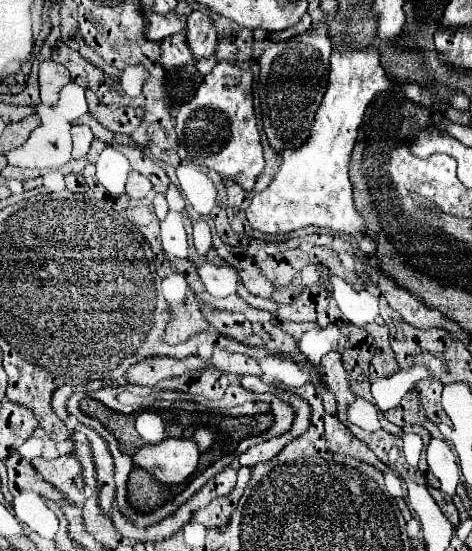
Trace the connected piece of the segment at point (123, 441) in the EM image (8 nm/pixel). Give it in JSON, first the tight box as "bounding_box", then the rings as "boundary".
{"bounding_box":[80,398,142,456],"boundary":[[[84,398],[84,402],[80,402],[80,410],[84,414],[96,418],[106,430],[112,432],[124,454],[132,456],[134,450],[138,450],[142,446],[142,438],[138,436],[138,432],[134,428],[134,420],[138,416],[136,412],[134,414],[120,414],[120,412],[106,408],[102,402],[98,402],[94,398]]]}

